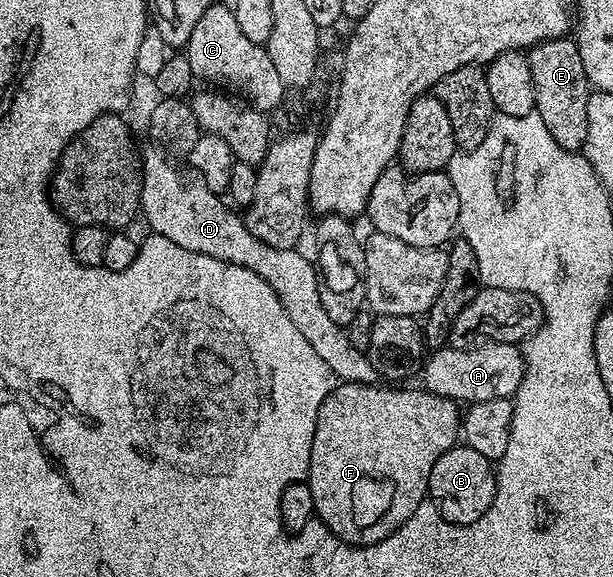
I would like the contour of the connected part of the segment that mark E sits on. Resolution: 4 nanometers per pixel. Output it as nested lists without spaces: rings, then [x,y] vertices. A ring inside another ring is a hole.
[[[573,37],[550,38],[529,47],[528,57],[532,68],[532,82],[536,92],[534,109],[544,120],[552,140],[560,148],[578,152],[586,145],[590,131],[590,95],[592,87],[584,72],[584,60],[580,60],[577,41]]]

